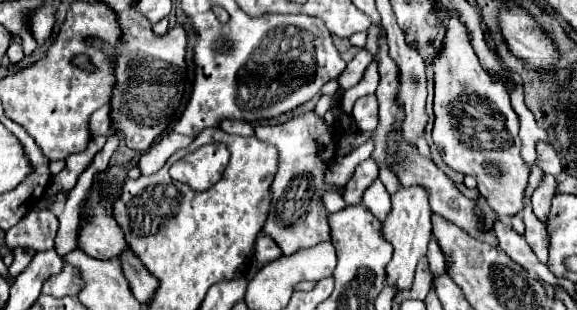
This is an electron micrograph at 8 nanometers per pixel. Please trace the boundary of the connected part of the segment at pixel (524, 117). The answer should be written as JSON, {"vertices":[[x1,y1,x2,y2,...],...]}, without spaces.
{"vertices":[[513,107,515,113,519,115,519,123,521,123,521,129,519,129,519,139,521,139,521,157,523,161,533,167,535,163,535,141,547,141,547,133,537,125,533,113,525,107]]}

